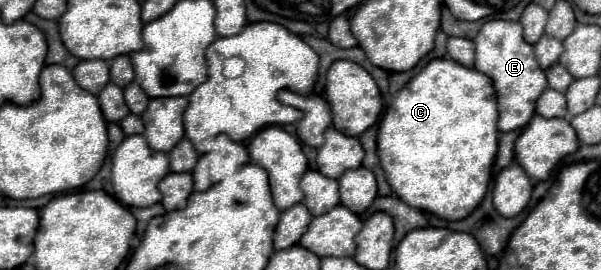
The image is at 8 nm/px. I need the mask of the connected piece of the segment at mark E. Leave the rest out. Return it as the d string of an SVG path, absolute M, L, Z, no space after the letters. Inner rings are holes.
M492 19L482 25L476 39L476 69L488 75L494 81L496 97L498 97L498 129L500 131L514 131L524 127L536 109L536 99L546 89L546 73L540 69L532 45L524 41L522 27L518 21L502 21Z

